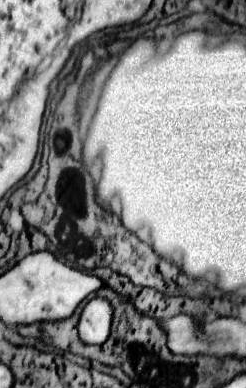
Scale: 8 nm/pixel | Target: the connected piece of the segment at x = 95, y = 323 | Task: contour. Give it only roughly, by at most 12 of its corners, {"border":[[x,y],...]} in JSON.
{"border":[[93,297],[77,331],[87,345],[103,345],[113,323],[107,297]]}

